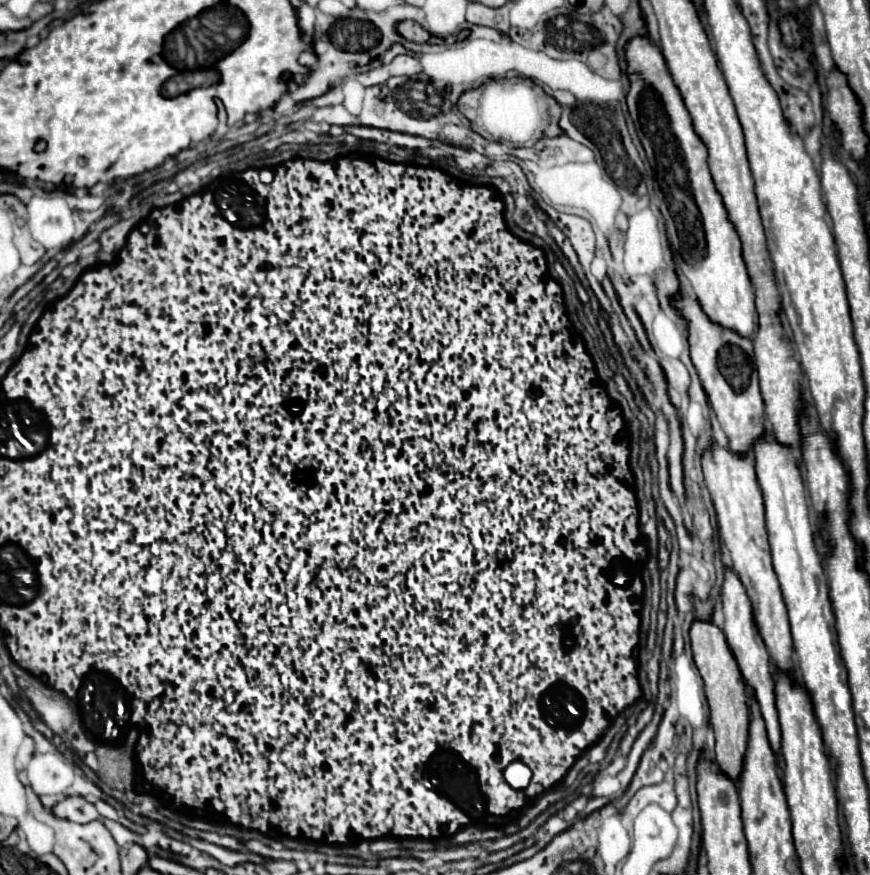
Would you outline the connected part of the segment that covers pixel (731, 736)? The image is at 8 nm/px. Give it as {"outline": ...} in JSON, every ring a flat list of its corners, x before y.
{"outline":[[696,620,690,628,690,640,692,640,694,662,704,680,704,692,706,692,706,700,710,706,710,724,716,736,714,760,720,766,720,770,736,782,742,774,744,752,746,752,746,742,748,742,748,724,750,724,750,708,748,708,748,696,744,696,746,694,744,680,726,644,724,634,712,622]]}

